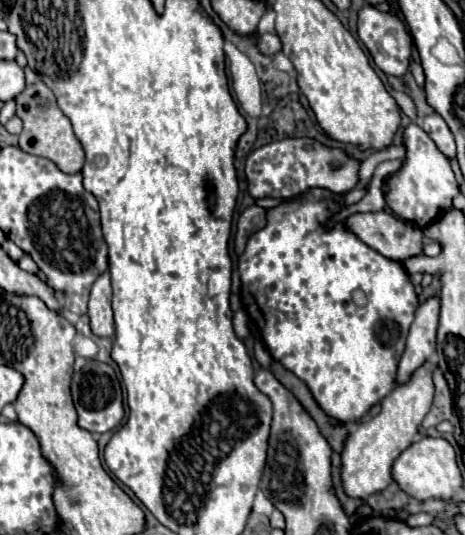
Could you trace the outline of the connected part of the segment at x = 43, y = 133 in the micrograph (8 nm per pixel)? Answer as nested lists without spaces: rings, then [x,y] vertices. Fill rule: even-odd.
[[[36,81],[24,89],[20,99],[16,99],[16,105],[16,115],[24,121],[24,129],[20,133],[20,149],[38,157],[52,159],[64,173],[78,173],[84,165],[84,149],[72,131],[70,119],[56,105],[54,93],[42,81]]]

